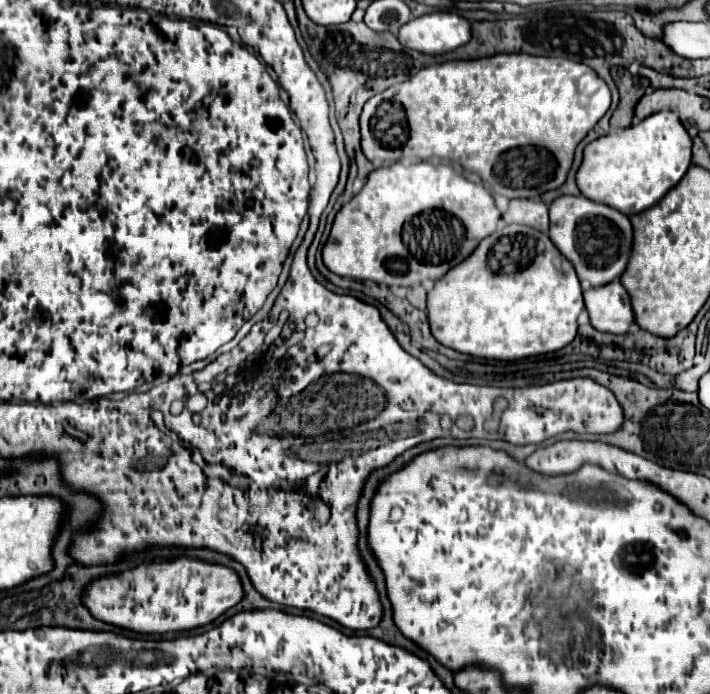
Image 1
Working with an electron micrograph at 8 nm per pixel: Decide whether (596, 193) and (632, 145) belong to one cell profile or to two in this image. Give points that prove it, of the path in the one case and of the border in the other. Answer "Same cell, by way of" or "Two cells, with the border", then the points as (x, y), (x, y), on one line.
Same cell, by way of (622, 171)

